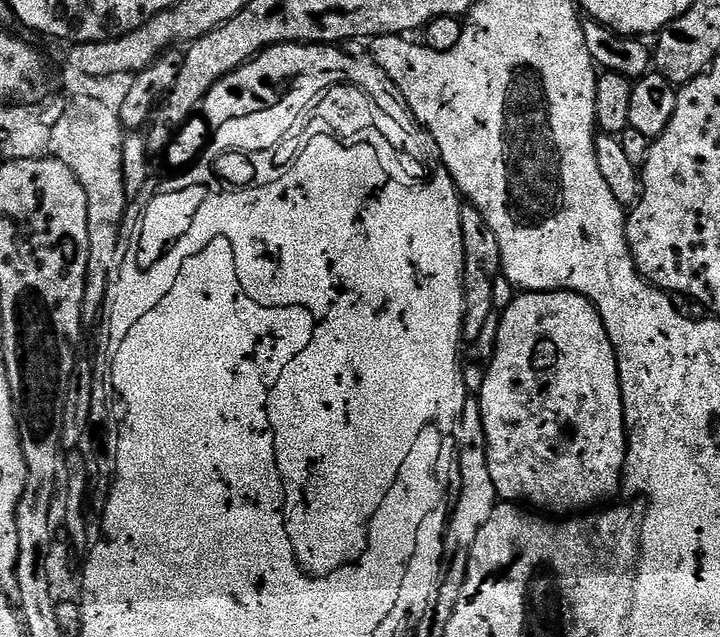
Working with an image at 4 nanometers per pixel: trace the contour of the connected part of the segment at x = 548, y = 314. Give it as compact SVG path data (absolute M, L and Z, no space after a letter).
M525 292L513 295L508 308L499 313L500 325L496 328L496 349L492 352L492 361L484 372L484 381L480 384L478 403L481 410L481 422L484 427L484 452L488 457L490 478L494 482L497 497L504 502L525 500L536 510L549 508L552 514L576 514L579 508L591 509L607 492L612 492L622 480L624 459L628 456L628 437L624 426L624 403L620 393L620 375L616 365L616 350L606 334L606 326L587 296L578 292Z

